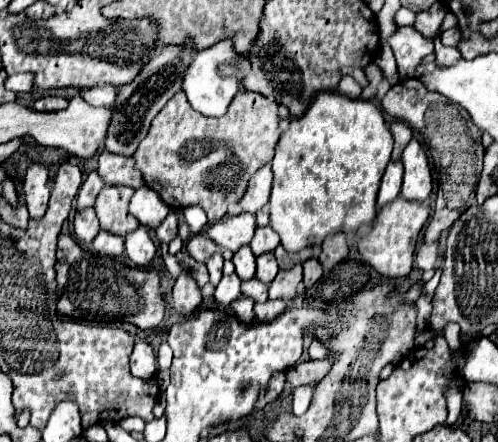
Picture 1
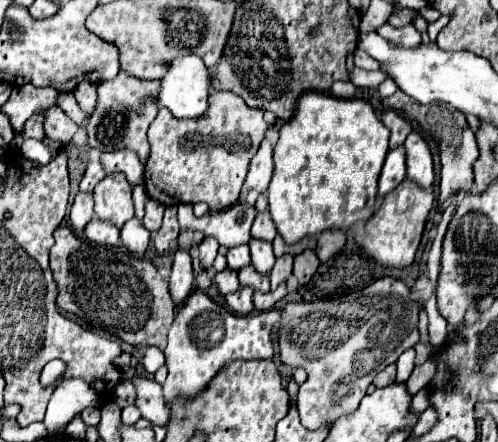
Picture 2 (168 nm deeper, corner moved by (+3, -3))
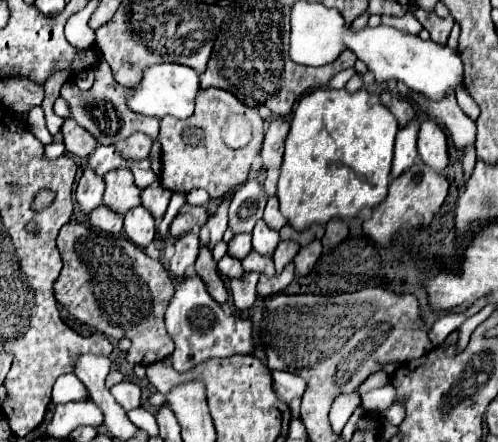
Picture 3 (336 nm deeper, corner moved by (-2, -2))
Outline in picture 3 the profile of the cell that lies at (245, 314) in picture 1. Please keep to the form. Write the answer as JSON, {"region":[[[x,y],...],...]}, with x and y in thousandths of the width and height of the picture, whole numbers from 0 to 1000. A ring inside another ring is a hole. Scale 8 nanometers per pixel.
{"region":[[[490,618],[486,631],[466,631],[462,636],[462,658],[466,658],[466,676],[470,676],[474,699],[490,704],[490,699],[510,690],[518,627],[522,622],[514,622],[514,618]]]}

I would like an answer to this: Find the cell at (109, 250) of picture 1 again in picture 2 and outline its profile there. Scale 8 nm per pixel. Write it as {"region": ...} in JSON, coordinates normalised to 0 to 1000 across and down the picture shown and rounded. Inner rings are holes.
{"region":[[[187,489],[179,507],[171,511],[171,534],[183,548],[195,548],[203,557],[235,557],[239,552],[239,516],[223,507],[219,498],[203,498]]]}

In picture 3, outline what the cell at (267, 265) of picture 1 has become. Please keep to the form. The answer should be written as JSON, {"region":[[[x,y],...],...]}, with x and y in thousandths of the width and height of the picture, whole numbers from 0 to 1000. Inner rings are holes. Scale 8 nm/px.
{"region":[[[530,500],[514,505],[514,514],[506,523],[510,568],[518,568],[522,577],[546,577],[546,568],[554,568],[558,550],[562,550],[562,536],[554,523],[546,523]]]}

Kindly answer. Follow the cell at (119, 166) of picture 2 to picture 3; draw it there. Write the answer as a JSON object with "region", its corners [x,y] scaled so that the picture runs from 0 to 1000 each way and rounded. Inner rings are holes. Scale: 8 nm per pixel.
{"region":[[[273,301],[273,305],[253,314],[253,328],[241,337],[241,351],[249,355],[249,364],[293,360],[301,346],[301,328],[305,328],[305,314],[297,305]]]}

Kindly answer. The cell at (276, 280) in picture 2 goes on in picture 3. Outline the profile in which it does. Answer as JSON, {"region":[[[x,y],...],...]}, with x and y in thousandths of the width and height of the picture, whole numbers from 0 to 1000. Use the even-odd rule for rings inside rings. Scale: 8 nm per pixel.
{"region":[[[562,545],[562,554],[554,559],[554,568],[550,568],[550,577],[546,577],[546,586],[550,586],[550,595],[554,595],[554,618],[562,622],[562,613],[578,600],[578,595],[586,595],[586,586],[594,581],[594,572],[602,568],[602,554],[598,550],[590,550],[590,545]]]}

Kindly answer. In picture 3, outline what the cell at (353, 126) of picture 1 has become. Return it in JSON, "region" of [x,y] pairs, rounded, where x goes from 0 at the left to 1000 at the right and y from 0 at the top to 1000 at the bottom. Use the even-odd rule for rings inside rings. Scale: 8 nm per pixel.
{"region":[[[635,201],[602,224],[586,260],[558,410],[558,455],[566,486],[594,523],[614,523],[635,505],[651,509],[663,495],[711,495],[731,468],[759,468],[779,441],[783,369],[787,405],[795,405],[839,355],[839,274],[831,269],[799,296],[791,260],[767,233],[747,233],[731,201],[715,210]]]}

